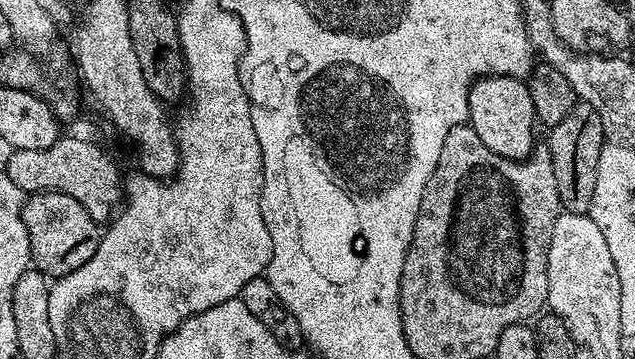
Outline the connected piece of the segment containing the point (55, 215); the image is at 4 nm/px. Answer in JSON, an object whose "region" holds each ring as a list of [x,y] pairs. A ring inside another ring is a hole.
{"region":[[[40,191],[31,194],[22,204],[24,229],[28,229],[30,258],[33,266],[47,277],[57,277],[80,269],[92,253],[96,253],[100,224],[72,197],[59,191]]]}

